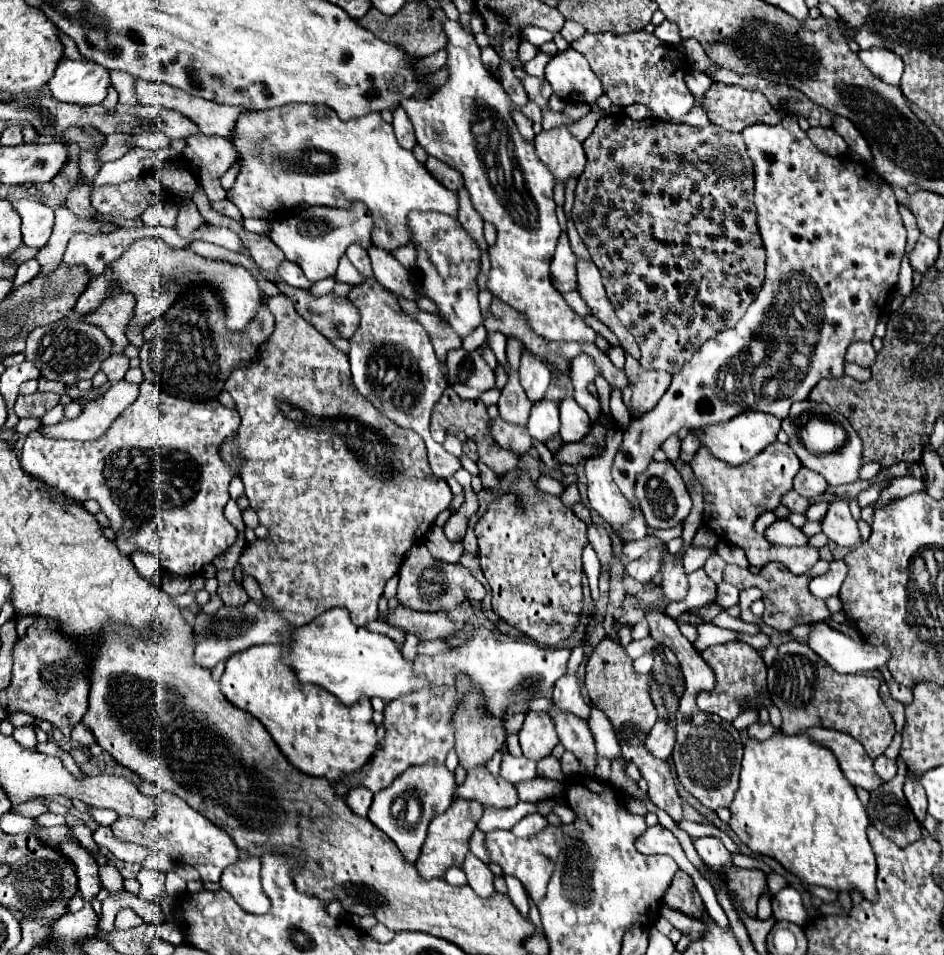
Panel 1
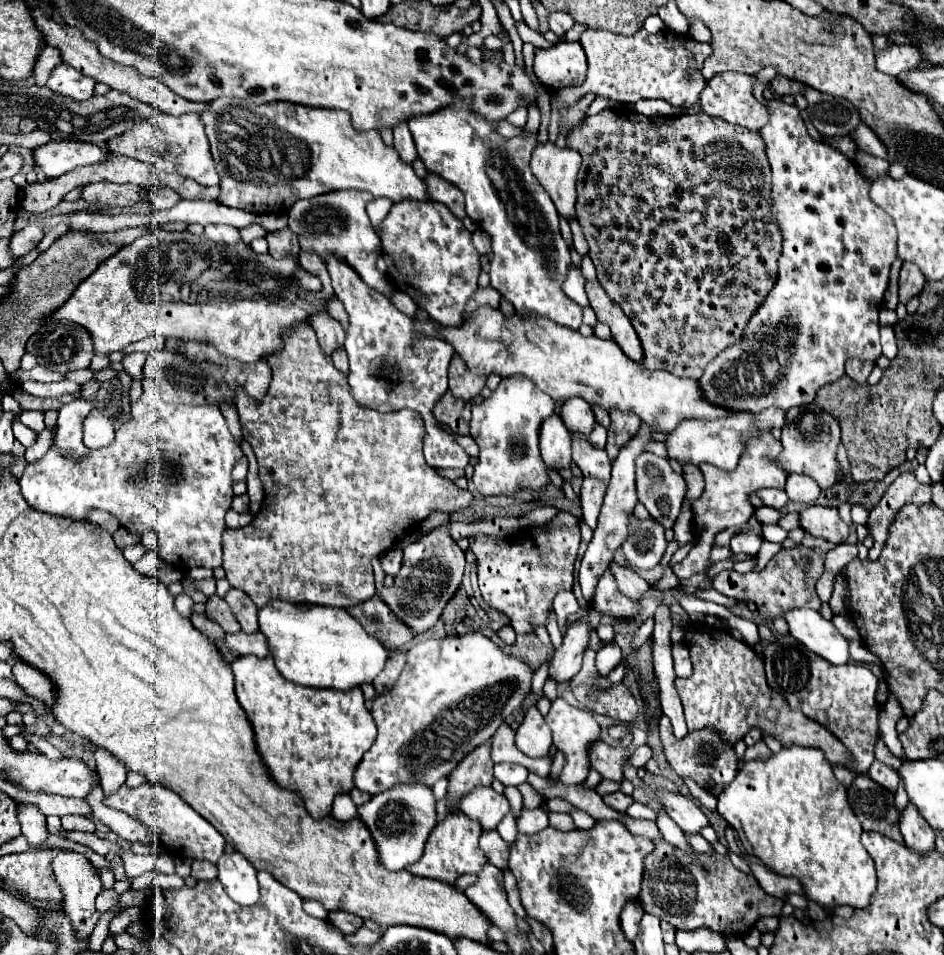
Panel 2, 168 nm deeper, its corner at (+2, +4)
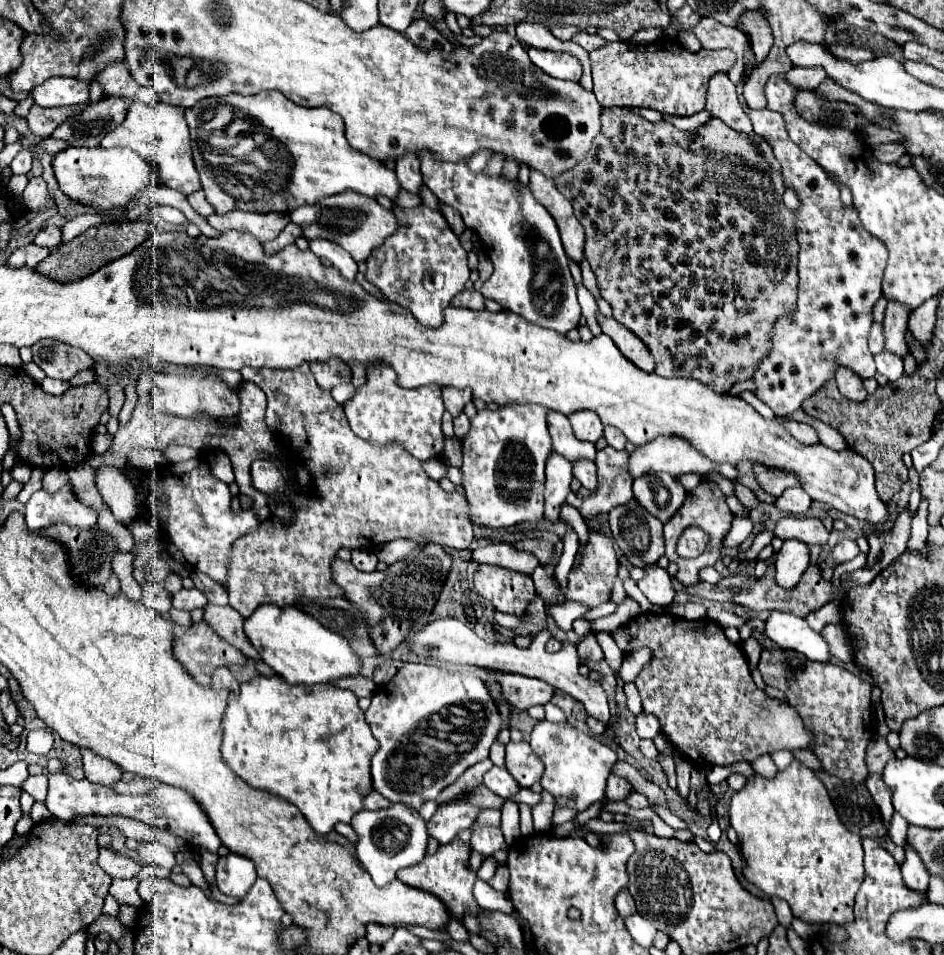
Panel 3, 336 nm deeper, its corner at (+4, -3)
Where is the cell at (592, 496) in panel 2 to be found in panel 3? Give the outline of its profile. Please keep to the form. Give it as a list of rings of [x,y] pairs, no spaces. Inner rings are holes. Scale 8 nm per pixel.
[[[582,459],[582,461],[574,463],[572,469],[574,469],[574,477],[582,483],[582,487],[586,487],[590,493],[596,493],[596,483],[598,483],[596,465],[592,461]]]

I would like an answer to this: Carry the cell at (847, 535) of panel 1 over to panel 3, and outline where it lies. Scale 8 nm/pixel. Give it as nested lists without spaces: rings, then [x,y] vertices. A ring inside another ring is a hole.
[[[788,515],[776,523],[774,533],[780,539],[798,539],[806,545],[826,545],[830,539],[830,531],[822,525],[822,519],[818,517]]]

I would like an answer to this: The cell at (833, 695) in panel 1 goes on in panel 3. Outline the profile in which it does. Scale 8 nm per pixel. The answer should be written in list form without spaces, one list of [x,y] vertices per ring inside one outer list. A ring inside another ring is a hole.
[[[764,649],[758,669],[762,673],[762,679],[766,685],[772,685],[780,689],[786,695],[786,701],[800,713],[806,729],[810,729],[816,737],[816,743],[812,751],[818,755],[818,759],[824,765],[824,771],[830,775],[836,775],[844,781],[864,781],[868,777],[866,767],[866,747],[870,739],[874,737],[874,719],[872,719],[872,701],[870,691],[872,683],[860,679],[858,675],[850,673],[844,667],[832,665],[832,663],[814,663],[806,659],[804,655],[788,649]]]

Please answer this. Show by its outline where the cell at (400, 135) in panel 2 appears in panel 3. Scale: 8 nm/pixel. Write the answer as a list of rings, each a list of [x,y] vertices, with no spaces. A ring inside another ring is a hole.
[[[406,151],[398,161],[396,161],[396,175],[400,185],[410,191],[418,193],[422,187],[422,175],[420,175],[420,161],[418,155],[412,155],[412,151]]]

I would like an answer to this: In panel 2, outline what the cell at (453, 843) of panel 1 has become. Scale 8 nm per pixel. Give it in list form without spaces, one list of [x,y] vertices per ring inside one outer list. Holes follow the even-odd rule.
[[[460,810],[448,812],[446,820],[442,824],[438,824],[434,828],[434,832],[430,834],[430,838],[426,842],[426,848],[424,848],[424,856],[418,862],[410,864],[406,870],[414,876],[434,878],[434,880],[440,880],[440,882],[446,882],[446,884],[454,886],[458,876],[476,874],[488,864],[488,858],[484,856],[484,852],[478,846],[480,834],[482,834],[482,828],[478,828],[478,824],[474,824],[474,820],[462,816]]]

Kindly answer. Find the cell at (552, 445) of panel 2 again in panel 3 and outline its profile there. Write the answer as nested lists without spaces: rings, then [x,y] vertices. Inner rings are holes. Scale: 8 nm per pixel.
[[[552,453],[546,463],[546,519],[558,519],[558,511],[566,501],[572,477],[572,463],[568,463],[568,459],[564,459],[562,455]]]

